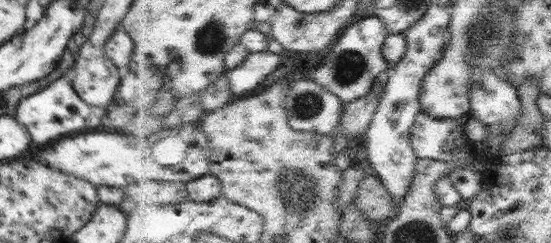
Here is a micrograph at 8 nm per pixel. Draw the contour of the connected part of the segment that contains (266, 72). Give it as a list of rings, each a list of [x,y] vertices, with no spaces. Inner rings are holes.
[[[270,51],[251,53],[246,62],[236,69],[229,70],[232,90],[236,95],[240,95],[260,88],[264,81],[278,76],[280,64],[280,54]]]

